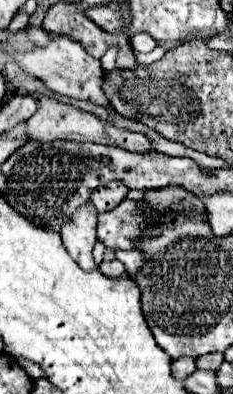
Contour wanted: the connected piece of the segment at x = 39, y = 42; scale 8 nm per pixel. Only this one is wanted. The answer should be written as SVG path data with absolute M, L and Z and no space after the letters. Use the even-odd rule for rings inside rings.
M27 26L27 34L29 34L29 40L35 44L35 46L47 46L51 42L51 36L41 28L41 26Z

